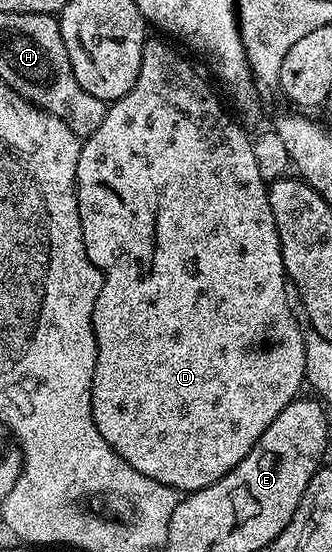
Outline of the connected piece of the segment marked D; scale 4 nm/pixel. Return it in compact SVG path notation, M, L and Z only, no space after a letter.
M147 38L144 53L140 57L136 85L132 85L124 97L113 100L106 108L104 121L100 121L100 129L85 136L80 157L76 161L74 186L86 252L92 265L102 271L100 297L96 297L92 313L98 346L96 369L90 386L92 417L96 421L96 429L100 429L100 437L108 441L110 448L124 457L132 469L144 473L144 477L152 481L160 481L160 485L174 487L180 493L189 493L220 481L220 477L240 465L240 461L248 457L252 445L260 441L260 433L272 425L276 413L280 413L284 405L299 398L301 391L298 390L306 383L306 336L303 324L300 319L298 324L290 308L290 299L286 296L288 276L282 260L280 237L276 233L276 217L272 217L268 183L262 179L256 165L251 136L246 136L245 129L236 120L230 119L217 93L206 84L205 77L181 55L183 52L173 42L157 38Z

